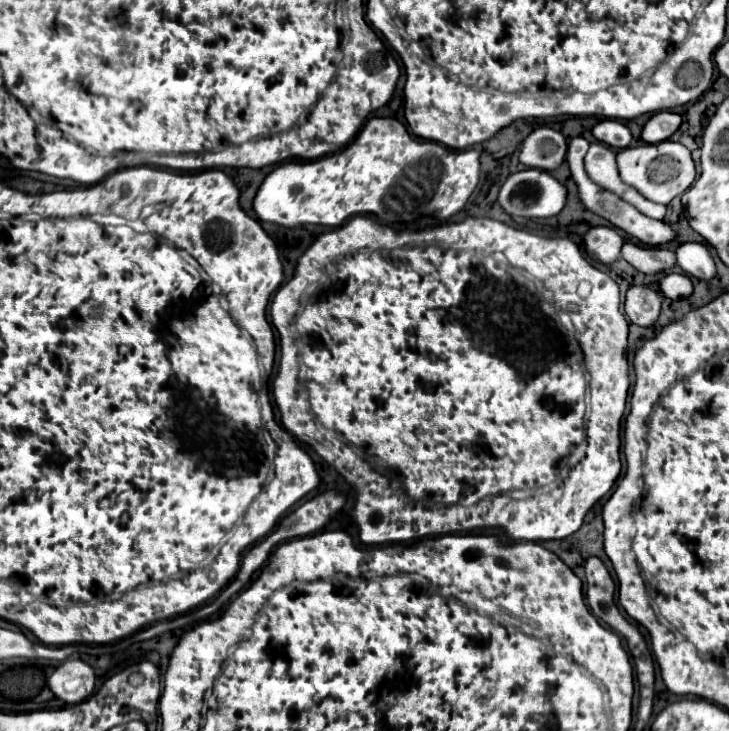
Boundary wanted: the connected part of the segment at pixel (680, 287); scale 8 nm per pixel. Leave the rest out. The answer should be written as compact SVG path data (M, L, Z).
M666 273L660 279L660 291L668 297L668 299L680 299L680 297L690 297L692 295L692 281L686 275L678 275L678 273Z

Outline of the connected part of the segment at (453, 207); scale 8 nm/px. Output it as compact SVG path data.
M370 119L358 137L338 153L306 161L286 163L274 169L254 197L258 219L282 227L302 223L340 225L346 217L376 215L386 223L416 219L418 213L446 221L466 205L478 185L478 151L450 151L434 141L414 139L398 119Z

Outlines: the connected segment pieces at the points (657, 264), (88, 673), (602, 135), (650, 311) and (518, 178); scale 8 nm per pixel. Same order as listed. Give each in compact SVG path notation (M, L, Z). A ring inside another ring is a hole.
M624 243L620 251L622 259L628 261L638 271L652 275L658 271L668 271L674 267L674 253L668 249L654 249L654 247L638 247L634 243Z
M80 659L64 661L48 677L50 691L64 703L80 703L88 699L88 695L92 695L94 691L94 685L96 685L94 669Z
M604 119L604 121L598 121L594 127L592 127L592 135L604 143L604 145L610 145L614 149L624 149L630 145L632 141L632 133L626 125L622 125L620 121L612 121L612 119Z
M632 285L626 293L624 311L632 323L650 327L660 313L660 295L646 285Z
M524 169L518 173L512 173L500 187L498 203L508 215L520 215L520 217L554 217L562 211L566 203L566 187L556 181L550 173L542 169Z

